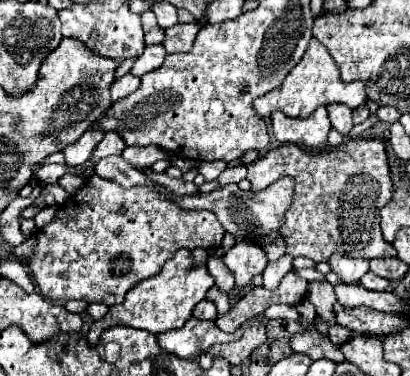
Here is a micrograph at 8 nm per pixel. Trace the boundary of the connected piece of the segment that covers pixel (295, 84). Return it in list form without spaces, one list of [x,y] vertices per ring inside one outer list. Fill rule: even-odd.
[[[316,40],[310,42],[306,54],[296,64],[296,68],[286,76],[280,88],[256,98],[254,110],[262,120],[268,120],[274,110],[282,110],[290,118],[308,118],[318,106],[330,106],[330,104],[346,104],[348,108],[358,108],[366,102],[364,94],[364,82],[340,82],[340,72],[336,70],[328,50],[324,50]]]

